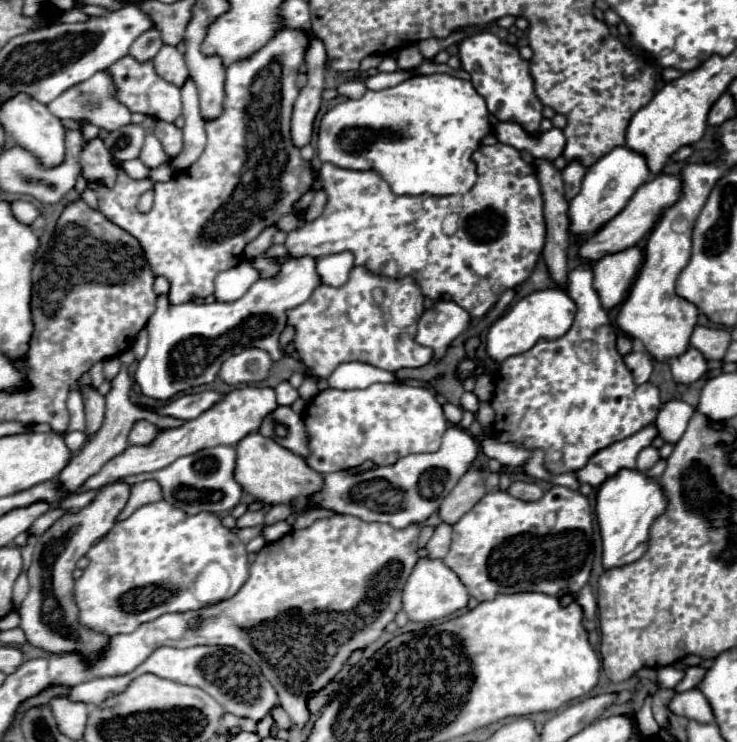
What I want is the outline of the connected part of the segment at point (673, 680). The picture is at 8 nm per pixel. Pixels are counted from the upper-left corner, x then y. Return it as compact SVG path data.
M665 666L657 669L659 689L674 688L684 677L684 670L674 666Z

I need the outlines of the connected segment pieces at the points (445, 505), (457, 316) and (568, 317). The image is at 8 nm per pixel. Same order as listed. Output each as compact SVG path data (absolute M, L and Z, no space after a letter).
M480 468L468 470L440 504L440 518L448 524L458 522L458 518L464 516L484 494L486 494L486 484L482 470Z
M438 300L418 320L416 340L422 346L432 348L434 358L442 358L450 342L458 338L470 324L470 314L452 300Z
M546 288L540 292L532 292L520 302L516 302L510 308L510 312L506 312L502 318L498 318L492 324L486 336L486 352L496 362L504 362L510 356L530 350L540 338L556 340L570 330L574 322L574 314L576 314L576 304L572 302L572 298L564 288Z

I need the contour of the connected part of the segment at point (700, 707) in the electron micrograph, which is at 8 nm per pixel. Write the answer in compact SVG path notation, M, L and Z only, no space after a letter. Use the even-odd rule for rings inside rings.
M698 688L676 694L670 704L668 710L676 716L686 716L690 720L698 720L698 722L714 722L714 714L712 708L708 704L708 700L704 698L704 694L700 694Z

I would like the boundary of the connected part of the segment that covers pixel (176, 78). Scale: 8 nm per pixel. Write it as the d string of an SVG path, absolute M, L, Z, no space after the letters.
M162 46L160 52L154 56L154 68L158 72L158 76L162 76L164 80L182 86L184 80L188 78L188 68L184 62L184 54L180 54L176 50L176 46Z

